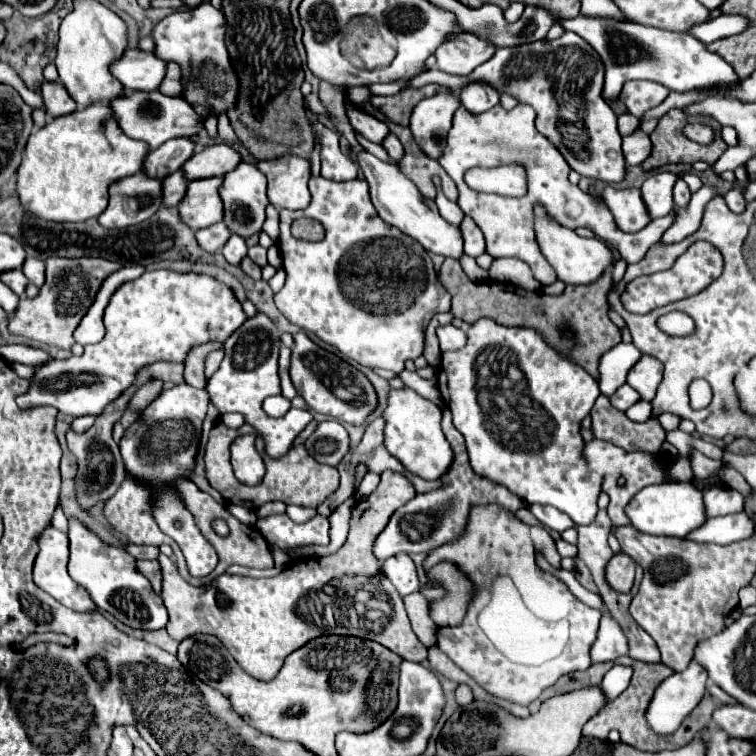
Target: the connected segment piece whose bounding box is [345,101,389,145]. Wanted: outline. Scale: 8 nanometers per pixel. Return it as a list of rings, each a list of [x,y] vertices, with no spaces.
[[[345,101],[345,105],[347,105],[347,113],[349,113],[349,121],[351,121],[353,129],[357,133],[361,133],[365,139],[369,139],[371,143],[381,145],[383,139],[389,135],[387,125],[367,113],[361,113],[359,109],[353,109],[353,105],[349,105],[347,101]]]

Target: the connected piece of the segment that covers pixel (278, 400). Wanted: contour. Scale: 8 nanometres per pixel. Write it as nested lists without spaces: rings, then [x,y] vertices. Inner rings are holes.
[[[275,395],[275,397],[265,399],[265,405],[263,405],[263,409],[265,409],[265,413],[269,417],[283,417],[289,411],[289,407],[291,407],[291,401],[287,401],[281,395]]]

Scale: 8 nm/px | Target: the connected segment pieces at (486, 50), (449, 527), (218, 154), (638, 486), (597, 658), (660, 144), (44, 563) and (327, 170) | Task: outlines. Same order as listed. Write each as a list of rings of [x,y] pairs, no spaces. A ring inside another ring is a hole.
[[[451,33],[435,51],[437,69],[451,75],[469,75],[493,57],[495,49],[471,33]]]
[[[447,409],[443,411],[443,433],[445,433],[445,437],[451,443],[451,449],[455,453],[455,465],[443,477],[443,487],[439,491],[417,495],[415,499],[411,499],[407,505],[399,507],[391,515],[387,527],[379,533],[379,537],[375,539],[375,545],[373,545],[373,555],[379,561],[393,557],[401,551],[409,553],[409,555],[411,553],[427,553],[429,549],[435,549],[437,545],[449,541],[451,537],[459,537],[461,529],[465,527],[465,517],[473,505],[499,503],[513,513],[523,507],[523,501],[517,495],[509,493],[509,489],[505,489],[503,485],[499,485],[499,483],[495,483],[483,475],[477,475],[471,469],[463,435],[451,423],[451,413]]]
[[[211,145],[197,149],[181,167],[187,181],[207,179],[207,177],[221,177],[229,169],[235,169],[241,161],[239,153],[229,145]]]
[[[593,439],[585,445],[585,459],[591,461],[593,469],[597,469],[599,473],[603,473],[605,481],[603,481],[603,491],[611,497],[609,503],[609,517],[613,521],[613,525],[625,525],[629,523],[629,519],[625,519],[625,505],[631,501],[631,497],[635,493],[639,493],[643,487],[653,485],[653,483],[663,483],[665,481],[665,467],[669,461],[665,461],[665,457],[653,457],[649,453],[627,453],[619,447],[615,447],[613,443],[601,441],[601,439]],[[625,477],[625,485],[617,485],[617,479]]]
[[[609,613],[601,617],[599,633],[595,643],[591,645],[591,663],[605,663],[605,661],[615,661],[617,657],[627,655],[627,643],[625,635],[621,633],[621,627]]]
[[[671,109],[669,113],[665,113],[665,115],[659,119],[657,127],[653,129],[653,133],[651,133],[653,151],[651,151],[651,155],[641,163],[641,169],[643,169],[643,171],[653,171],[653,169],[659,169],[659,167],[663,167],[663,165],[669,165],[669,163],[689,163],[689,165],[693,165],[695,161],[705,161],[705,163],[711,165],[711,163],[717,161],[717,159],[721,157],[721,153],[727,149],[725,141],[723,141],[721,135],[719,135],[719,129],[721,129],[721,125],[719,125],[717,121],[713,121],[713,119],[707,119],[707,117],[689,117],[689,115],[685,115],[681,109]],[[691,123],[711,125],[711,129],[715,131],[715,139],[713,139],[709,145],[691,141],[691,139],[685,137],[685,133],[683,133],[685,125],[691,125]]]
[[[53,525],[45,529],[45,535],[41,535],[41,539],[39,539],[39,555],[33,565],[33,581],[39,589],[43,589],[45,593],[49,593],[53,599],[57,599],[59,603],[63,603],[69,609],[75,609],[75,611],[95,609],[91,603],[91,597],[85,595],[85,591],[79,585],[75,585],[75,581],[67,573],[67,557],[69,557],[67,545],[69,545],[67,533],[57,531]]]
[[[317,117],[309,119],[313,127],[315,141],[321,145],[321,175],[331,181],[349,181],[355,179],[359,167],[355,161],[347,159],[339,149],[339,133],[325,127]]]

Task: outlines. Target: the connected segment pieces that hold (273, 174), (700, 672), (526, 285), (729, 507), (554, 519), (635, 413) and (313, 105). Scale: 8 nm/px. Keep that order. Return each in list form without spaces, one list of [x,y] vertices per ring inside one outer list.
[[[279,157],[277,161],[261,161],[257,169],[267,177],[267,197],[279,209],[305,209],[311,201],[307,181],[309,161],[301,157]]]
[[[691,661],[685,671],[673,673],[665,681],[661,681],[661,685],[655,689],[653,699],[645,711],[645,719],[651,731],[657,735],[673,735],[683,725],[683,721],[689,717],[689,713],[701,703],[705,695],[705,683],[707,683],[707,673],[695,661]]]
[[[495,258],[489,277],[494,281],[513,283],[525,290],[535,291],[541,284],[533,277],[531,268],[517,258]]]
[[[709,487],[703,491],[707,517],[723,517],[743,511],[743,495],[727,487]]]
[[[531,505],[529,511],[549,529],[555,529],[559,533],[563,533],[569,527],[575,527],[575,523],[561,511],[557,511],[555,507],[545,507],[545,505]]]
[[[637,401],[633,407],[625,411],[625,415],[635,423],[645,423],[649,419],[649,413],[651,413],[651,403],[647,401]]]
[[[309,93],[309,95],[305,95],[305,107],[307,107],[309,111],[313,111],[315,115],[327,115],[325,107],[321,105],[321,101],[319,101],[319,97],[317,97],[315,93]]]

